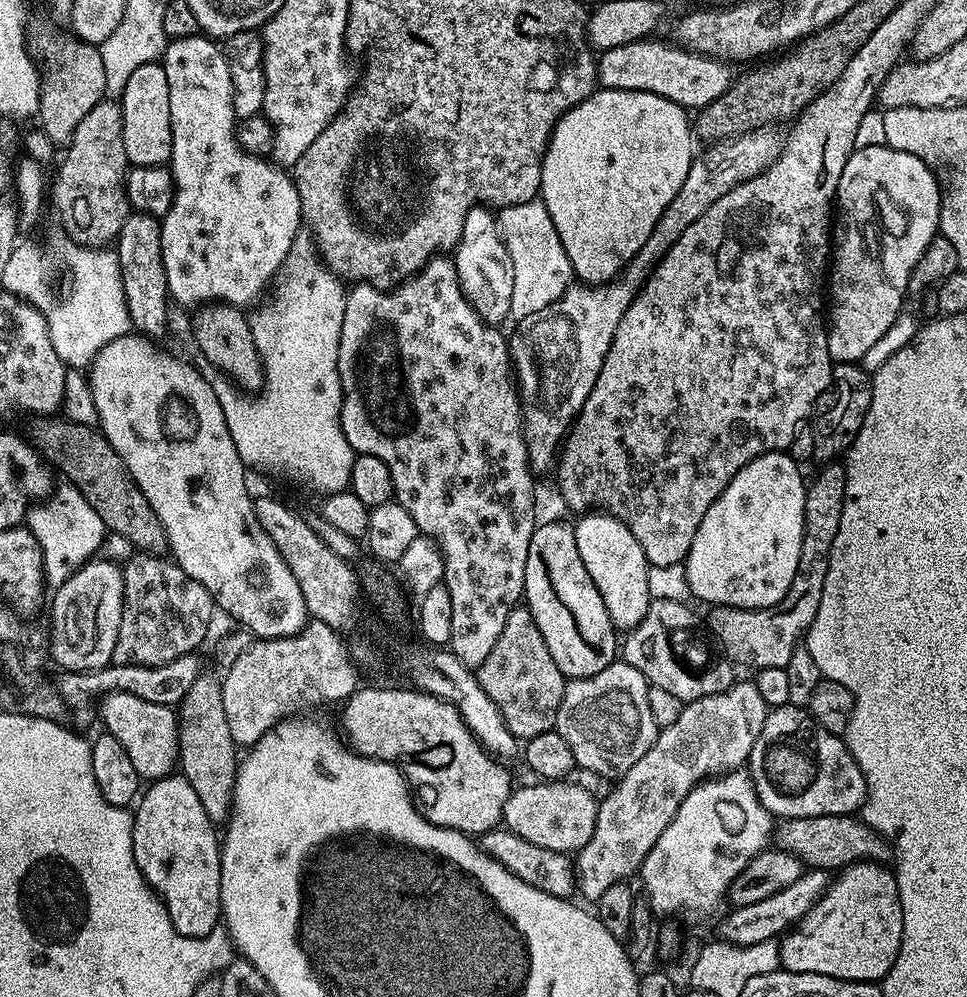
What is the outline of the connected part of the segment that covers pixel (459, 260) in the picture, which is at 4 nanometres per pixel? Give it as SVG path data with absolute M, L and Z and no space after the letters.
M476 205L467 212L460 242L454 249L454 263L460 288L464 291L465 298L474 306L476 313L483 318L485 324L503 325L503 320L509 319L510 316L510 294L514 294L514 262L510 262L510 254L500 236L499 223L493 211L485 205Z

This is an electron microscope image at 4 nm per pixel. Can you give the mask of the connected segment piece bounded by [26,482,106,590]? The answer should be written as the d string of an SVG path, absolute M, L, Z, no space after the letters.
M64 482L61 485L43 502L29 507L26 517L26 527L41 547L44 579L47 587L52 590L62 587L83 564L99 553L100 543L106 535L102 518L94 514L94 506L90 506L86 498L82 498L73 484Z

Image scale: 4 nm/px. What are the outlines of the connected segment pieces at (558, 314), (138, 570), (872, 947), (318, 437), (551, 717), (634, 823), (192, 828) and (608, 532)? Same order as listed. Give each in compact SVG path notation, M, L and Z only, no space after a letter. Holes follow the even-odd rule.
M775 127L755 128L741 136L734 136L719 141L703 149L704 153L697 155L686 174L686 182L682 182L680 192L674 194L670 206L664 208L662 218L654 226L650 238L638 250L638 254L624 267L623 272L607 284L590 285L583 282L573 282L550 306L542 306L542 310L534 310L534 314L526 314L515 321L516 329L512 336L507 337L508 357L512 360L512 370L517 389L522 393L522 423L524 426L524 441L528 451L528 464L533 473L540 474L553 465L558 447L568 429L575 420L580 408L586 402L590 390L594 390L594 382L598 382L598 374L602 370L602 362L610 350L610 342L614 338L614 330L618 330L618 322L622 322L622 314L636 297L641 285L647 279L649 272L656 267L661 256L664 256L678 238L682 238L682 230L690 226L690 222L698 222L722 194L730 194L734 186L754 178L760 172L765 172L773 162L780 157L782 136L776 133Z
M137 551L129 556L123 570L122 627L112 663L162 666L179 656L195 653L212 624L212 608L214 612L214 598L206 586L187 576L175 559L151 552Z
M861 860L858 864L848 865L837 876L840 877L829 883L822 899L779 941L780 968L786 972L822 972L839 980L883 981L890 966L894 966L894 958L898 958L902 942L902 906L893 869Z
M301 230L297 232L286 254L282 279L275 288L276 297L269 304L261 303L255 309L257 312L250 316L254 346L264 367L263 388L255 394L245 394L224 373L217 372L210 361L204 364L200 373L212 383L214 394L222 406L222 414L226 418L226 426L230 430L230 438L234 438L234 446L245 465L261 464L264 468L285 468L286 471L301 476L319 494L343 492L349 487L348 479L354 459L350 442L346 442L346 434L340 425L340 400L344 395L340 389L340 375L336 365L338 342L342 334L342 314L346 314L348 305L346 284L320 259L313 237Z
M517 606L510 610L506 624L502 626L502 634L498 634L498 642L494 642L494 650L490 650L486 662L475 669L475 674L476 681L482 686L482 690L486 690L490 702L498 706L510 734L517 741L523 742L555 729L566 678L562 670L558 670L554 658L550 658L550 650L546 650L546 638L542 638L542 630L538 630L538 622L534 622L527 606Z
M751 679L743 680L731 684L721 692L687 701L677 720L671 726L657 731L656 741L650 746L650 750L646 750L646 754L642 754L642 758L638 758L638 762L634 762L634 766L630 766L630 770L626 770L623 776L613 783L616 785L613 786L612 793L605 800L599 801L594 834L588 845L578 853L578 888L589 896L589 901L599 900L600 895L610 886L627 881L639 873L646 854L650 854L654 842L662 838L662 830L670 826L670 818L678 814L678 806L682 806L686 794L690 794L694 786L747 765L750 750L754 742L758 742L758 734L762 734L762 726L768 717L770 705L764 701L758 686ZM620 844L628 844L628 857L625 860L620 853Z
M163 776L143 789L132 818L134 862L144 881L164 903L178 934L202 938L217 931L221 923L221 843L217 825L206 814L198 794L194 794L194 786L185 776Z
M599 510L589 511L575 521L578 555L582 557L582 566L586 566L586 574L598 586L598 594L602 594L602 602L606 602L606 614L610 614L610 622L617 630L631 630L637 627L649 615L648 604L653 603L648 585L649 562L642 546L638 546L638 538L630 534L630 530L618 518Z

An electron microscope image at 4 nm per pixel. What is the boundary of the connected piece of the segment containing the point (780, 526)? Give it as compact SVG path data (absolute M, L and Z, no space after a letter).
M787 451L766 452L754 458L745 468L734 474L732 481L722 490L720 497L706 510L706 518L702 518L702 526L698 526L698 534L694 534L694 542L690 546L687 558L684 559L684 573L688 579L688 590L693 597L705 600L708 606L723 606L725 608L773 608L790 590L790 582L794 582L794 570L798 570L798 554L802 550L802 534L804 533L804 493L806 491L806 476L800 473L801 465L791 459Z

